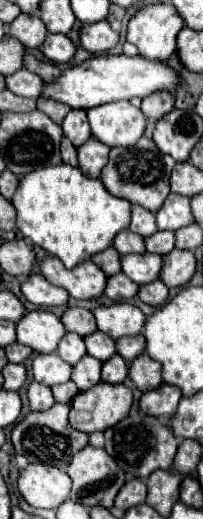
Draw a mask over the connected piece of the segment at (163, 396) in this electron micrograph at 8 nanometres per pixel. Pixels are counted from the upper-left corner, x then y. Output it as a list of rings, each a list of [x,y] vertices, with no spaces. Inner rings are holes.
[[[163,383],[157,389],[143,393],[139,407],[147,415],[153,415],[161,421],[169,421],[173,417],[173,411],[177,411],[177,403],[181,401],[181,397],[183,395],[179,387]]]

